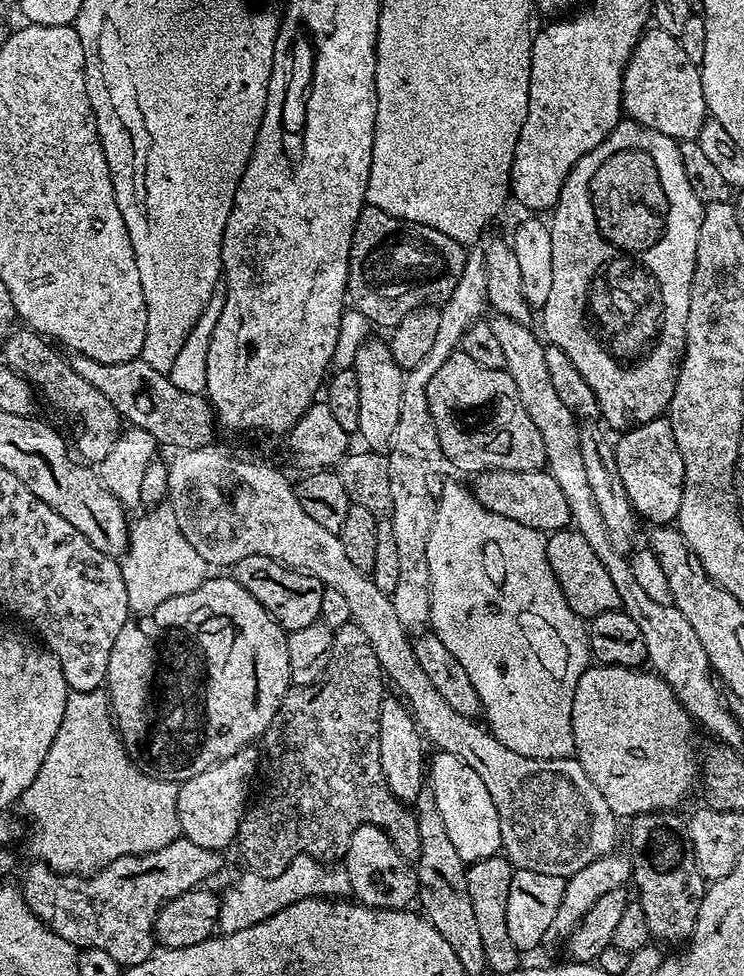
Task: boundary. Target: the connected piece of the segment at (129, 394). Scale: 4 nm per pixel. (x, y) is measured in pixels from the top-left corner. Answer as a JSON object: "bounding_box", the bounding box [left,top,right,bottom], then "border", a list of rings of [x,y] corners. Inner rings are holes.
{"bounding_box":[72,355,218,449],"border":[[[73,355],[72,368],[98,390],[110,398],[110,406],[119,414],[121,421],[133,428],[141,428],[154,434],[161,444],[173,444],[173,449],[207,448],[213,443],[218,429],[218,417],[207,395],[187,393],[174,386],[169,375],[148,366],[140,358],[130,362],[94,362],[94,358]]]}

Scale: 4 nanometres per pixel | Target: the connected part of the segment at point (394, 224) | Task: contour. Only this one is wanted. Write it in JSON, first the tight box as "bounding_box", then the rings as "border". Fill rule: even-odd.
{"bounding_box":[347,206,469,330],"border":[[[371,206],[360,209],[360,217],[354,226],[350,258],[348,259],[347,299],[355,311],[368,319],[369,325],[385,330],[396,327],[398,322],[410,310],[425,306],[439,306],[454,294],[454,286],[458,286],[458,278],[462,278],[462,270],[466,266],[469,253],[465,245],[454,238],[442,234],[442,230],[434,230],[425,224],[408,222],[402,218],[394,218],[382,210]]]}

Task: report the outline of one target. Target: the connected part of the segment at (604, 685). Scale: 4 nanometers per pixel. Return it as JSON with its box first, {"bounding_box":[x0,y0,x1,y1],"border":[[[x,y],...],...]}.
{"bounding_box":[572,663,698,818],"border":[[[597,663],[595,666],[588,667],[582,674],[582,678],[578,678],[578,686],[572,703],[572,733],[576,743],[574,756],[575,759],[580,761],[582,770],[586,770],[586,774],[590,774],[590,782],[594,782],[594,786],[598,786],[598,790],[602,790],[602,798],[606,798],[610,810],[618,818],[624,818],[624,816],[635,818],[641,816],[643,812],[662,812],[676,810],[681,807],[679,804],[687,798],[692,783],[695,780],[697,783],[698,780],[698,748],[696,752],[696,732],[692,727],[694,727],[692,716],[680,705],[680,700],[674,694],[674,690],[670,690],[670,686],[666,681],[651,670],[623,668],[617,664]]]}

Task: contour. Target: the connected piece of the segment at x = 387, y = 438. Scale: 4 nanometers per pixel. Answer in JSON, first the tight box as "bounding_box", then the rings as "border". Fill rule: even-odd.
{"bounding_box":[351,338,405,450],"border":[[[369,338],[360,345],[358,351],[351,357],[351,367],[358,374],[358,394],[360,396],[358,424],[359,439],[365,440],[372,450],[384,450],[389,447],[394,438],[394,430],[398,426],[398,414],[402,407],[402,386],[404,385],[405,369],[394,362],[394,354],[383,339]]]}

